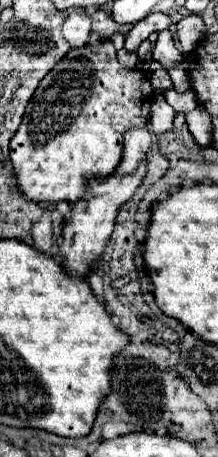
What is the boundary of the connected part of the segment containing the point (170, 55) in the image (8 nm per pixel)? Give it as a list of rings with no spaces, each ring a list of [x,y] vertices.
[[[169,29],[161,31],[159,37],[157,37],[157,45],[155,45],[155,51],[153,51],[153,59],[159,61],[167,71],[173,69],[175,65],[183,63],[183,53],[175,49],[175,43],[173,43],[173,35]]]

